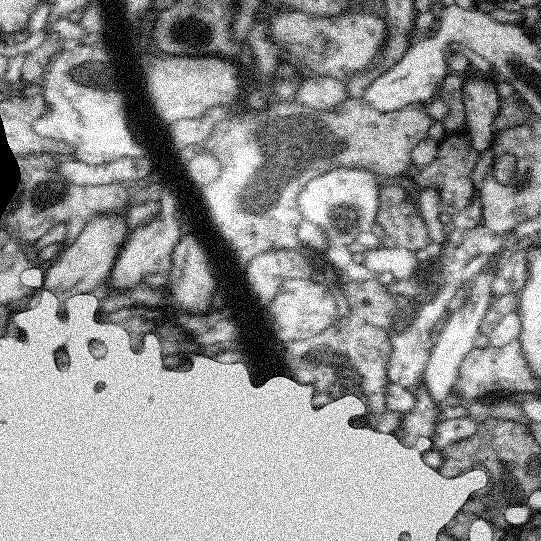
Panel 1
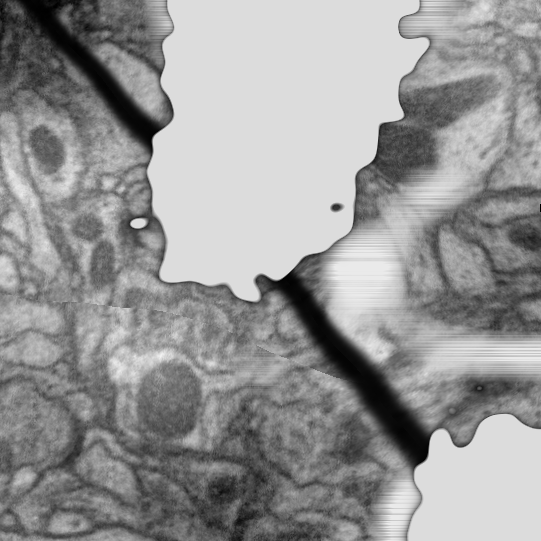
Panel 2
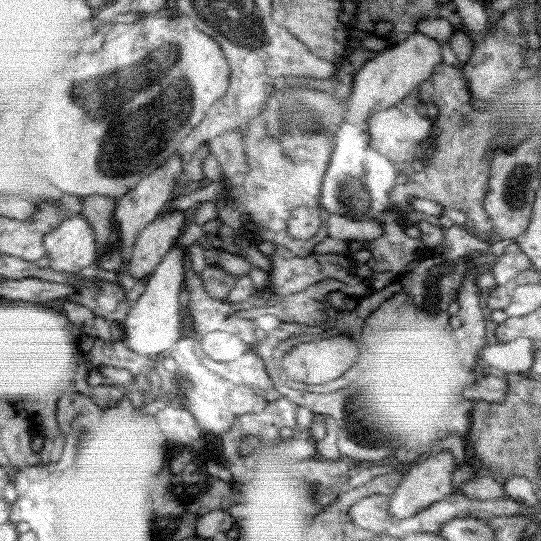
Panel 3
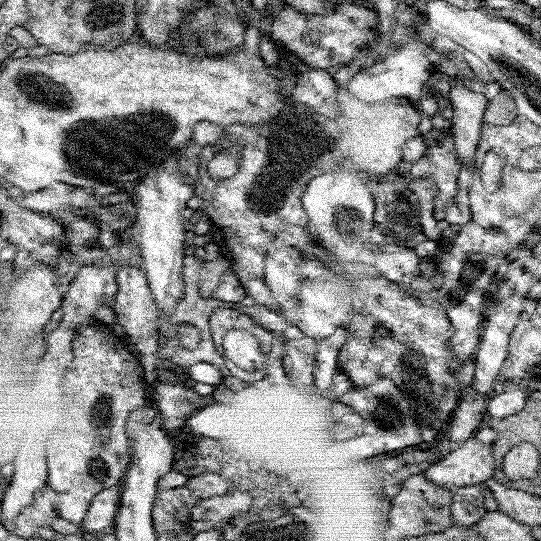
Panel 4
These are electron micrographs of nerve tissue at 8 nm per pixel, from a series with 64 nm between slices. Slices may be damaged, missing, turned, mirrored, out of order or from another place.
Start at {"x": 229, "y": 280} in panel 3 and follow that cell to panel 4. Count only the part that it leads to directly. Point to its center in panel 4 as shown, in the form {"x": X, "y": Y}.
{"x": 211, "y": 270}

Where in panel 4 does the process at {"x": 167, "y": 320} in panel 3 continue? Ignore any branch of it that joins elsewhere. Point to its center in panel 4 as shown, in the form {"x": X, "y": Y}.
{"x": 158, "y": 223}

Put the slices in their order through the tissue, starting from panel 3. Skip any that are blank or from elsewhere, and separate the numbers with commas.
3, 2, 1, 4

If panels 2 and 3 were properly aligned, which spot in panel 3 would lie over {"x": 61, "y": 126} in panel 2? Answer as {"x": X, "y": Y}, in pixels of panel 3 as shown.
{"x": 502, "y": 161}

